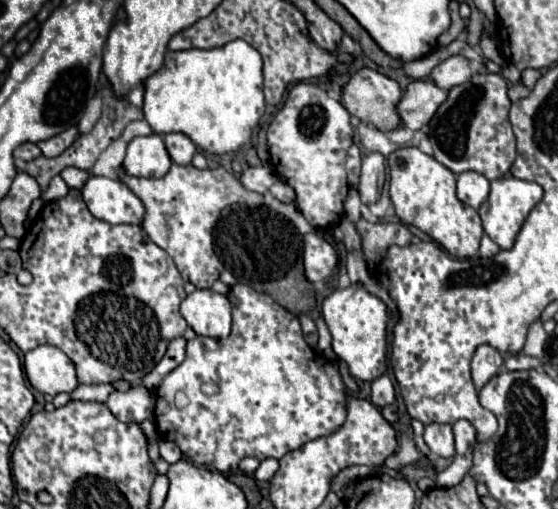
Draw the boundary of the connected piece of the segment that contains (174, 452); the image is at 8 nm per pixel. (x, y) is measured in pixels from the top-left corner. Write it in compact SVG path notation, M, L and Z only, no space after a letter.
M159 440L159 456L161 456L165 462L173 464L173 462L177 462L177 460L181 458L181 452L179 452L179 448L177 448L173 442L169 442L169 440Z

